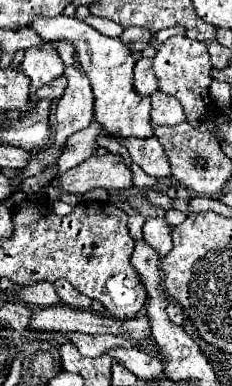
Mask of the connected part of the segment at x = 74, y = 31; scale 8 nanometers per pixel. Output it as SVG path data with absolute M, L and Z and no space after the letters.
M37 17L31 25L43 41L47 39L65 39L75 45L77 59L81 69L91 81L93 95L95 95L95 121L103 125L109 135L117 137L153 137L151 117L149 117L149 97L141 97L133 87L133 67L137 59L133 57L131 49L121 43L121 39L111 39L89 27L87 23L79 21L77 17Z

